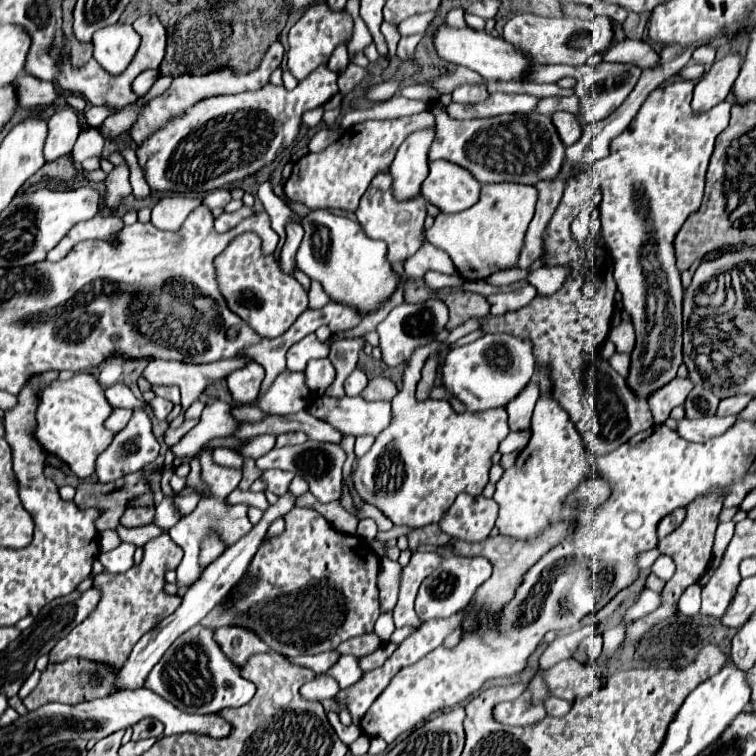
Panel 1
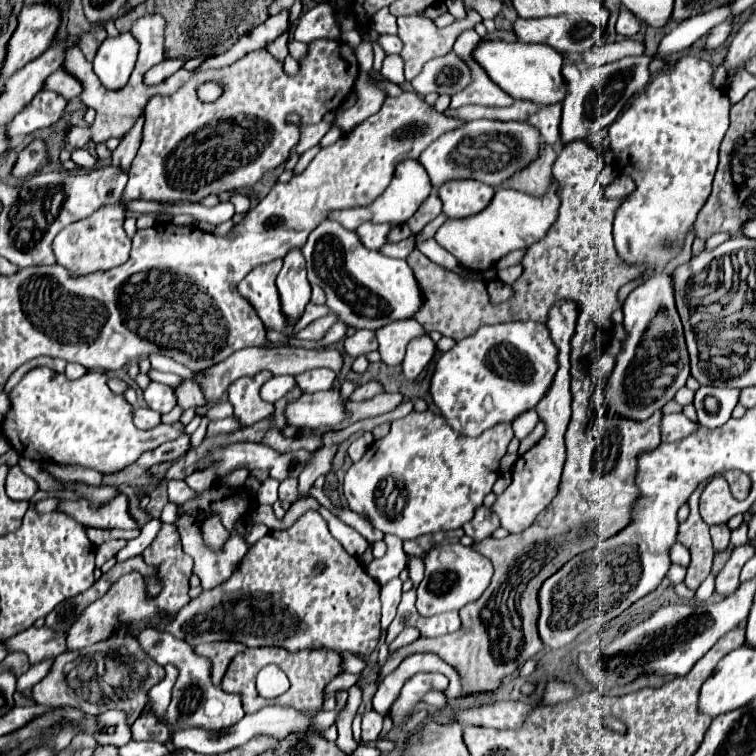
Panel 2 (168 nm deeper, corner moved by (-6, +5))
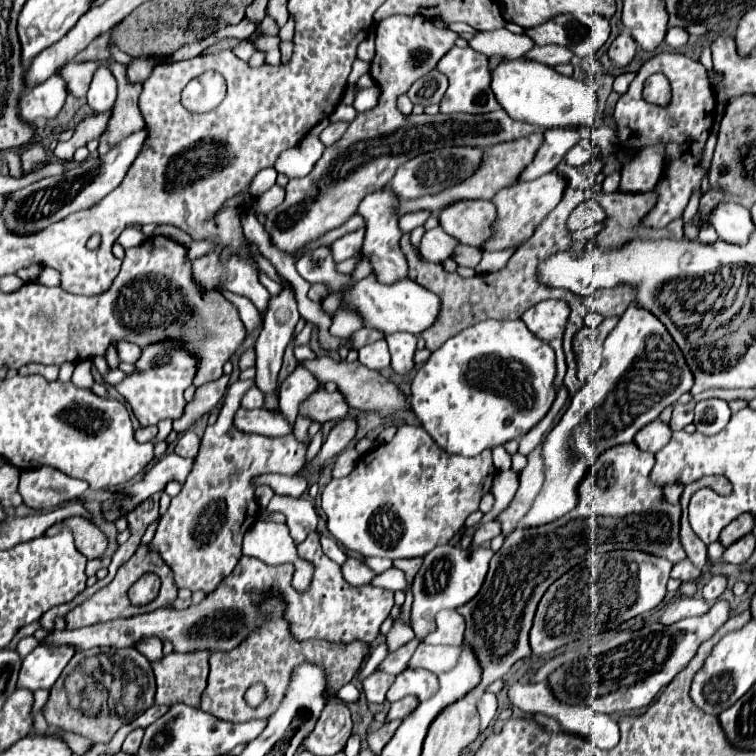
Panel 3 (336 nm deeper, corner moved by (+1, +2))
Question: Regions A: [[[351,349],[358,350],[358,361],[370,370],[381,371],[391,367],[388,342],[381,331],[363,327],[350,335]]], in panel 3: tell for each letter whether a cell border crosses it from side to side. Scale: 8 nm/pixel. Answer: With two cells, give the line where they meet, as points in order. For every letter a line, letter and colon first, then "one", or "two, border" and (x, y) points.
A: two, border (384, 338), (382, 337), (364, 344), (357, 349)

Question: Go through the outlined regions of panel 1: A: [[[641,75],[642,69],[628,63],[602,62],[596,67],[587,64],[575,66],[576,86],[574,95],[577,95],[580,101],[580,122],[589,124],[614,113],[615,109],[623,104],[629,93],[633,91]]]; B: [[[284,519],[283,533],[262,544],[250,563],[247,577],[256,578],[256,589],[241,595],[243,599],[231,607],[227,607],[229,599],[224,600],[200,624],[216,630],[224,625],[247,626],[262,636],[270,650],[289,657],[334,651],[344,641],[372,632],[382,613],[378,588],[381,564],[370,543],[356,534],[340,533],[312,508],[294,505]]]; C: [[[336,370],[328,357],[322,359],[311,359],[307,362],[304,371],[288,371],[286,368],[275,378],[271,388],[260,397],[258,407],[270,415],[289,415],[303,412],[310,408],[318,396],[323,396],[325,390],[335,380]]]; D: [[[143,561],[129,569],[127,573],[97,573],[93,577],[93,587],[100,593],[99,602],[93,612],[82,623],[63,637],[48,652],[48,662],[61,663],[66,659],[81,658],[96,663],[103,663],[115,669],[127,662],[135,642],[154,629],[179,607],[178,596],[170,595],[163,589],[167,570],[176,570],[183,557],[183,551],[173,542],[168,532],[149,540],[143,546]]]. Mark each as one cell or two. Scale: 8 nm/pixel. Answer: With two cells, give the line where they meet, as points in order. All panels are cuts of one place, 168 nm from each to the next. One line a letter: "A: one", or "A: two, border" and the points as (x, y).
A: one
B: one
C: two, border (304, 370), (305, 382), (317, 396)
D: one

